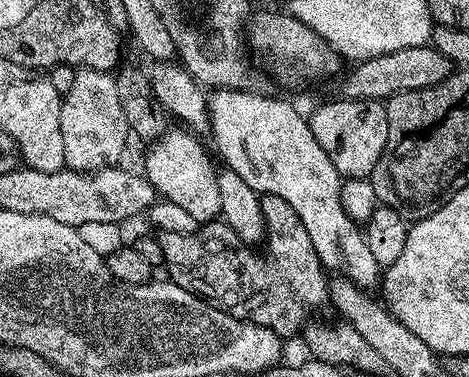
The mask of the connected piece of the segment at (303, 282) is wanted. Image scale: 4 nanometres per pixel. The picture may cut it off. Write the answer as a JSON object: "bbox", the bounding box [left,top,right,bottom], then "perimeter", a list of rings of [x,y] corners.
{"bbox":[159,194,330,339],"perimeter":[[[264,194],[261,198],[261,206],[263,207],[263,219],[265,220],[265,231],[267,234],[267,246],[269,245],[269,254],[266,257],[260,257],[257,251],[245,251],[249,253],[209,253],[209,233],[208,228],[198,228],[195,233],[161,233],[159,240],[163,247],[163,266],[164,272],[167,271],[168,280],[174,281],[179,287],[183,287],[187,291],[197,294],[198,297],[204,297],[206,301],[222,308],[226,313],[233,317],[237,317],[240,321],[250,321],[256,325],[267,327],[271,331],[275,331],[281,338],[289,339],[292,333],[300,334],[304,330],[309,317],[321,304],[328,302],[330,278],[327,276],[327,270],[322,265],[319,255],[315,251],[315,243],[311,243],[311,235],[307,235],[307,227],[303,227],[303,219],[299,219],[299,215],[295,215],[295,207],[291,207],[291,203],[287,203],[287,199],[279,199],[279,195]]]}

